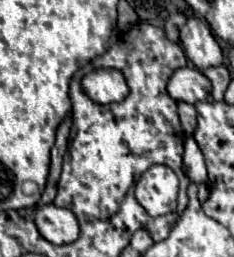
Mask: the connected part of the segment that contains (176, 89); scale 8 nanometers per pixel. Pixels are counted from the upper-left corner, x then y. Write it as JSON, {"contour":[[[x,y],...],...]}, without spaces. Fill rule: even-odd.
{"contour":[[[182,67],[178,71],[174,71],[174,75],[168,81],[168,95],[174,101],[184,101],[184,103],[198,103],[198,101],[206,101],[210,97],[210,81],[192,67]]]}

